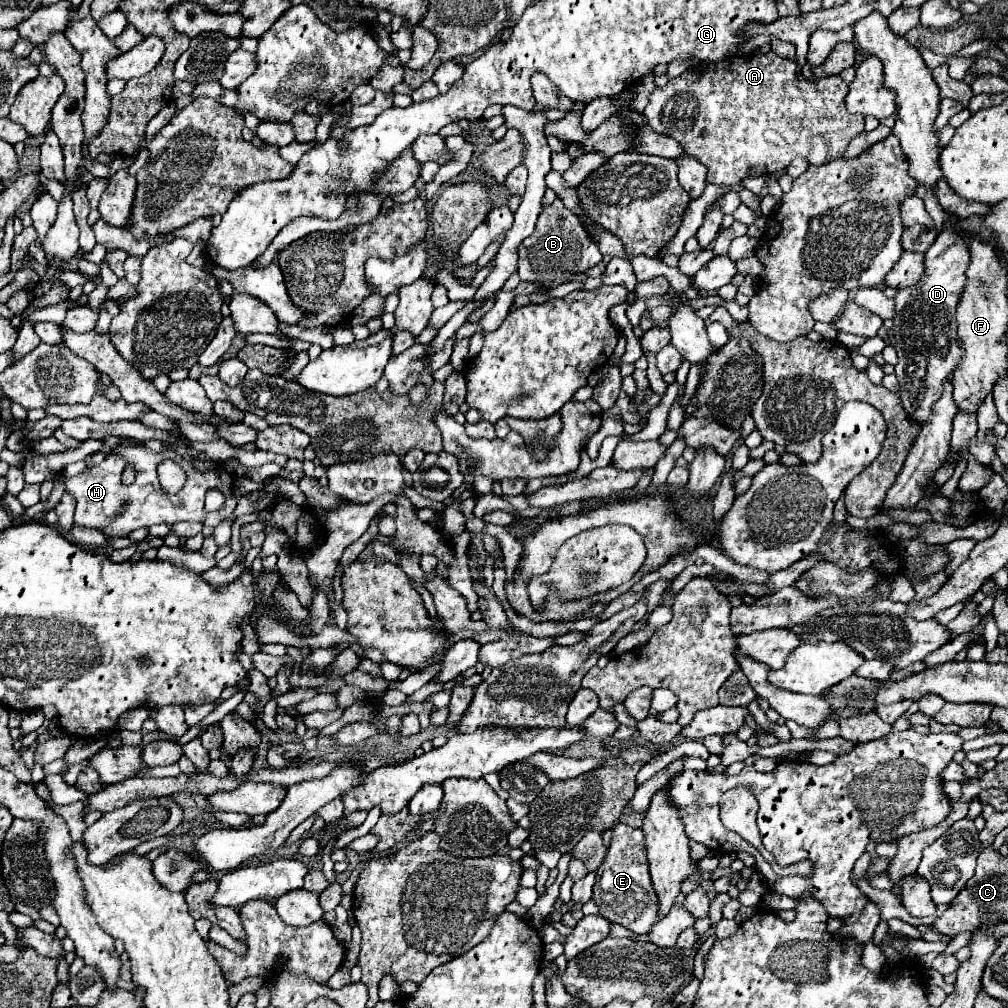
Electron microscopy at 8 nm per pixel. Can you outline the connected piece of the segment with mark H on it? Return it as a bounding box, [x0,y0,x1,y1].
[63,445,237,537]

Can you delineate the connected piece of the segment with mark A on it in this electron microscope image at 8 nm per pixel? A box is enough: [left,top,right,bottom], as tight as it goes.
[643,51,863,185]

